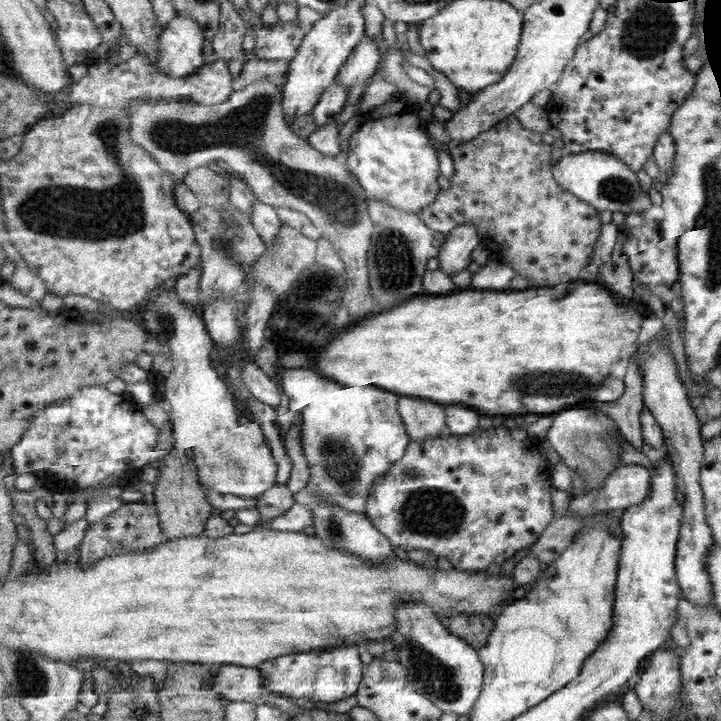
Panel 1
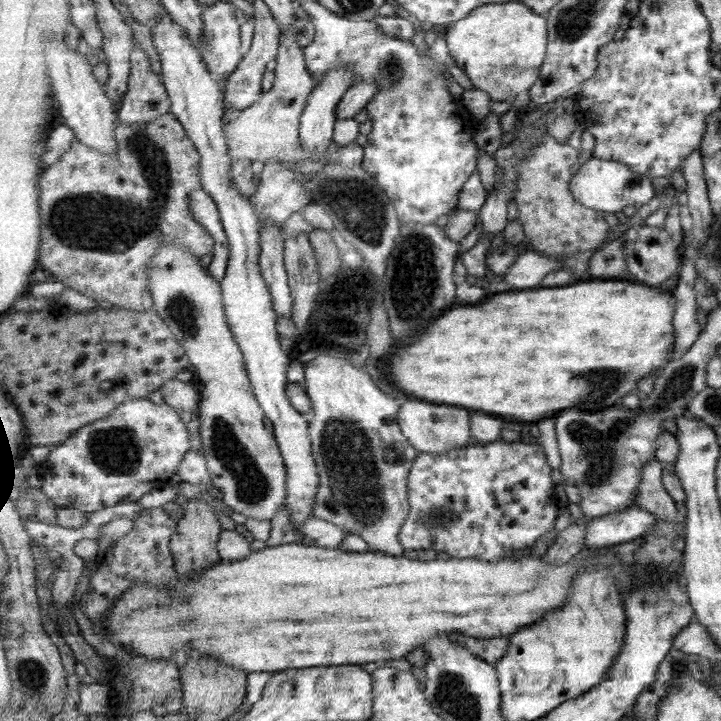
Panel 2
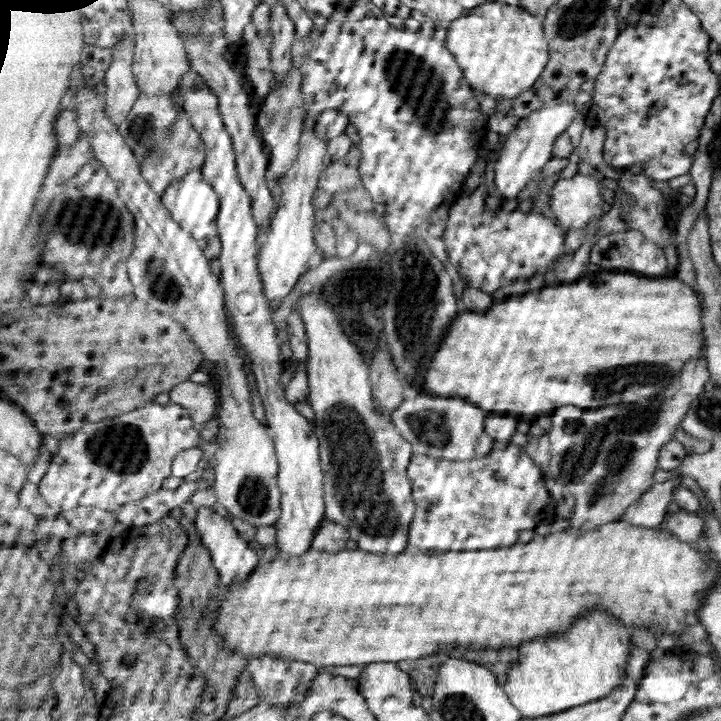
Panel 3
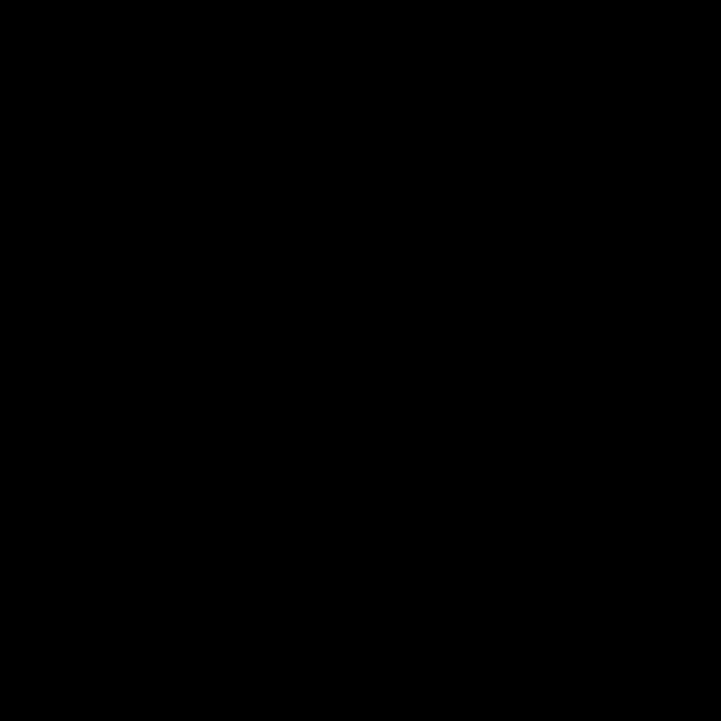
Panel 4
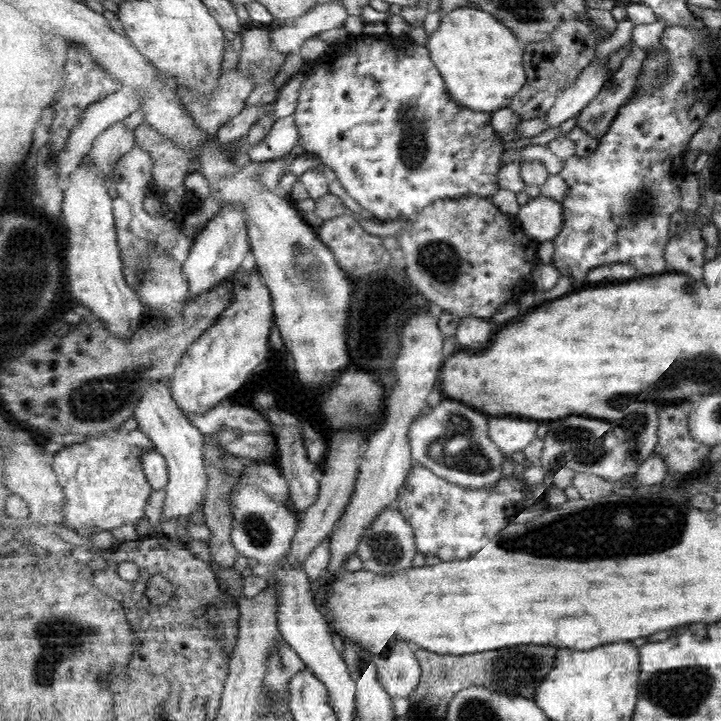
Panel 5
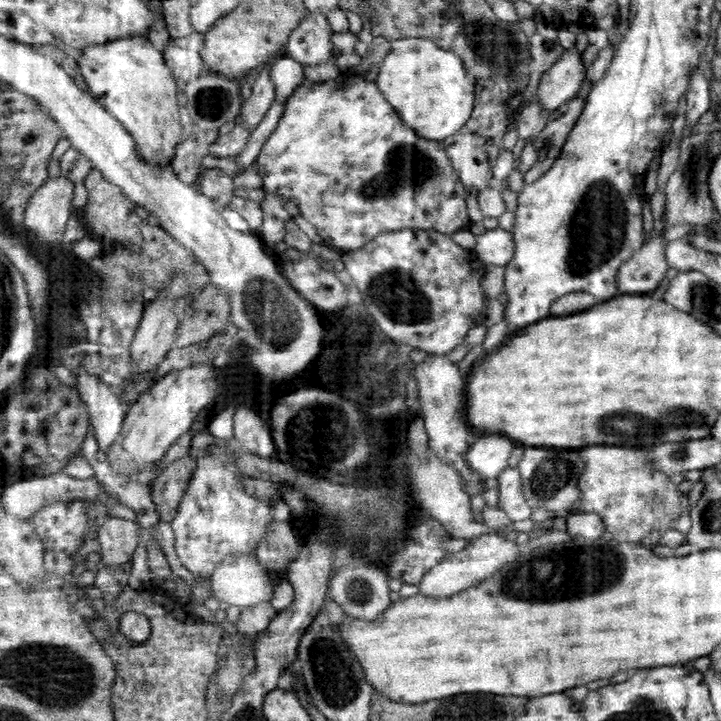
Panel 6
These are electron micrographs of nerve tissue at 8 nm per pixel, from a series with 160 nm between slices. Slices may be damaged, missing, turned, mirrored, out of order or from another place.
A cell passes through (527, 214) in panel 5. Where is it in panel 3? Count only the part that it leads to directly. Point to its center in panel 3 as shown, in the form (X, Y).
(577, 200)

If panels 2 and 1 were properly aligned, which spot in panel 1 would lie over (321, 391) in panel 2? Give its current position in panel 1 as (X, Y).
(294, 386)

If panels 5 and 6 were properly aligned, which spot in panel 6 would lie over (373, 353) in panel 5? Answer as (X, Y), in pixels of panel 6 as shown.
(337, 384)

